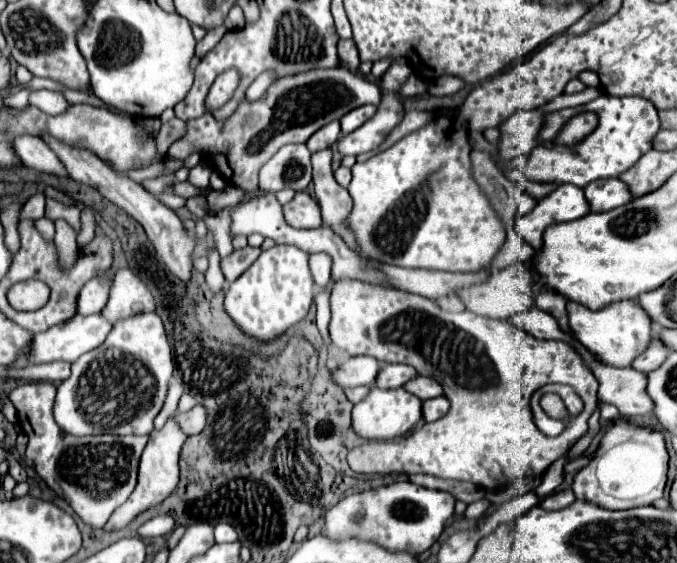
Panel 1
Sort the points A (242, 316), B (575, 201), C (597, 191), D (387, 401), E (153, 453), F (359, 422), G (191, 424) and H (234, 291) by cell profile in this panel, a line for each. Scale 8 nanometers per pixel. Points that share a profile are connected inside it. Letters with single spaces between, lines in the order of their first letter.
A H
B
C
D F
E
G

